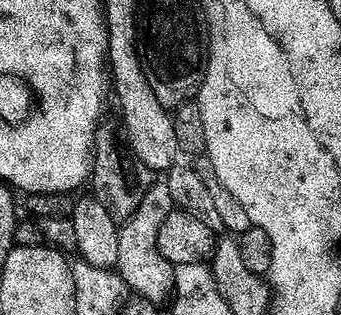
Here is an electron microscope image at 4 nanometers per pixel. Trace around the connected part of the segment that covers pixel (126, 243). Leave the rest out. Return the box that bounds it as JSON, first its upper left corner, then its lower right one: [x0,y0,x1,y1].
[116,182,175,297]

